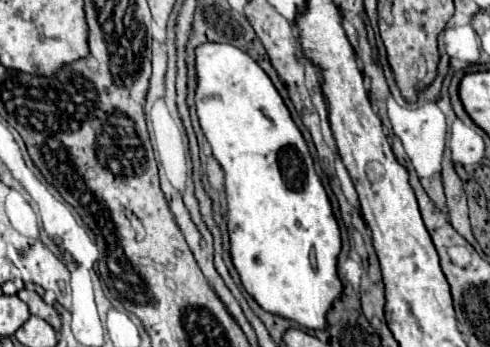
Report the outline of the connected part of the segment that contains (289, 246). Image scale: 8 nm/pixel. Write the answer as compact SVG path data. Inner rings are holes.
M223 43L197 45L195 73L197 117L211 145L211 153L225 173L229 251L241 283L265 311L293 319L307 329L323 329L325 315L343 289L337 277L341 235L327 193L315 173L307 143L267 73L241 49Z

